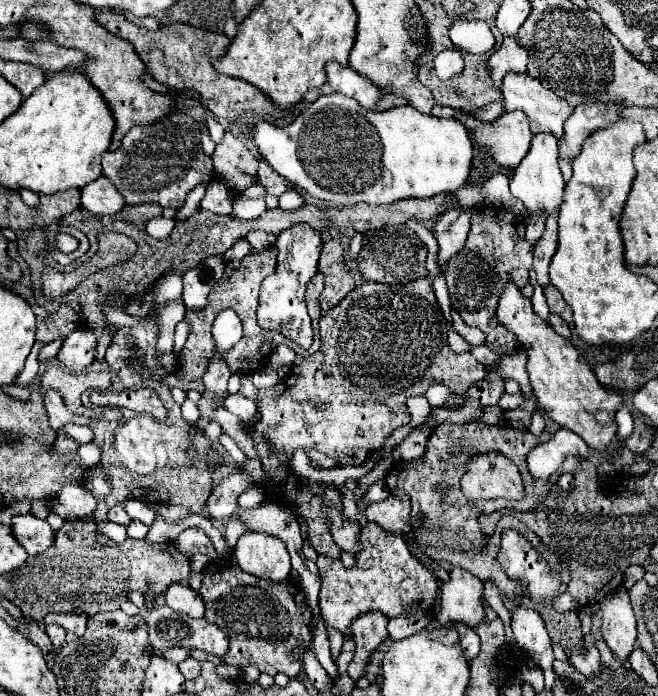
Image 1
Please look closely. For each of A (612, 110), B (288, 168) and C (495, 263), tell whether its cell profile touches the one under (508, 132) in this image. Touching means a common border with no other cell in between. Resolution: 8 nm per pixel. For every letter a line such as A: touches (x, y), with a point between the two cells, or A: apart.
A: apart
B: touches (467, 127)
C: apart

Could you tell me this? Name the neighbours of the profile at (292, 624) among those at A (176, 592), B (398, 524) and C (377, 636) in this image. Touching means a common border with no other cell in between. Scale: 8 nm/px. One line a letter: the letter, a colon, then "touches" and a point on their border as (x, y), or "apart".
A: touches (203, 603)
B: apart
C: apart

